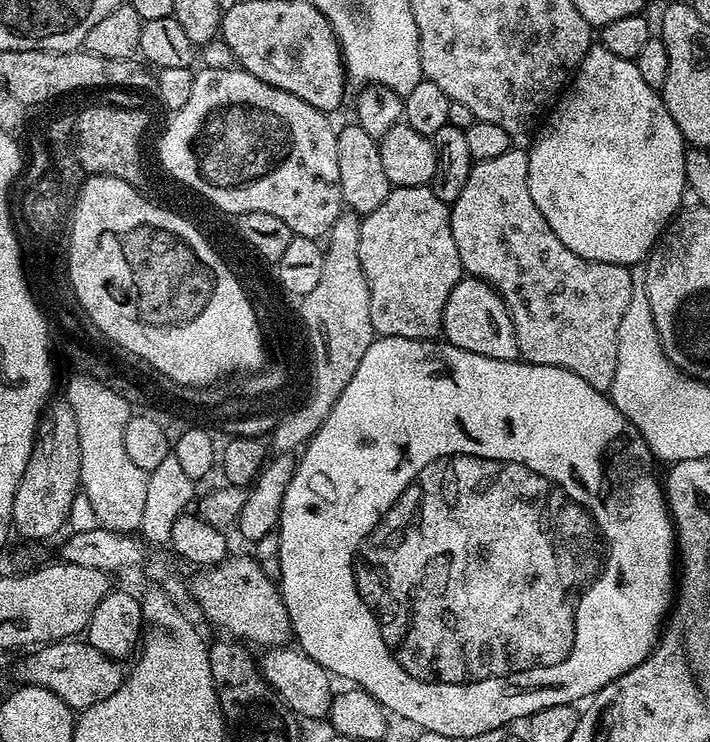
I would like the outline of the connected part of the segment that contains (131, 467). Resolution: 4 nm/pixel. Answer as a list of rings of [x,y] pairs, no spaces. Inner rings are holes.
[[[84,372],[73,373],[64,393],[64,399],[74,410],[78,423],[79,446],[82,449],[82,470],[80,471],[81,491],[97,520],[97,525],[111,532],[133,533],[140,527],[146,503],[148,475],[140,466],[134,464],[126,455],[125,430],[126,423],[134,414],[132,405],[114,390]]]

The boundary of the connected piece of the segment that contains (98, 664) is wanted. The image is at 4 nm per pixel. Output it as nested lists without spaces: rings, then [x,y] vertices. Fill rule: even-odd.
[[[84,638],[53,640],[29,651],[20,661],[15,661],[14,676],[21,685],[37,684],[39,688],[50,690],[62,698],[73,710],[83,710],[102,702],[102,698],[110,698],[118,686],[122,686],[126,668],[119,659],[102,654],[94,645]]]

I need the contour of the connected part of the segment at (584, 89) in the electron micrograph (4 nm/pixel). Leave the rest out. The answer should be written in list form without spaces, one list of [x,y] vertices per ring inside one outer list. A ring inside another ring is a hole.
[[[596,42],[582,58],[579,68],[571,77],[570,87],[566,94],[561,95],[555,101],[550,115],[543,121],[543,124],[544,129],[541,130],[540,137],[533,142],[532,148],[527,149],[530,198],[534,198],[534,206],[538,206],[542,218],[546,218],[546,222],[550,222],[550,230],[554,230],[554,234],[558,234],[562,246],[566,246],[566,250],[574,250],[574,254],[594,262],[631,266],[640,261],[647,261],[648,254],[656,247],[656,241],[659,240],[660,235],[681,211],[682,194],[686,190],[684,183],[686,178],[684,169],[686,141],[678,130],[674,118],[670,118],[670,110],[666,110],[663,95],[657,89],[646,86],[646,82],[642,82],[642,74],[638,74],[635,60],[618,58],[618,54],[610,54],[610,50],[606,50],[603,44]]]

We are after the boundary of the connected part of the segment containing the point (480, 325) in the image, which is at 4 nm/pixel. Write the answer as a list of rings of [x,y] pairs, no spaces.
[[[465,275],[450,290],[444,307],[442,336],[447,343],[458,346],[470,354],[482,354],[482,358],[495,360],[520,360],[518,338],[514,334],[514,322],[506,310],[503,298],[486,282]]]

